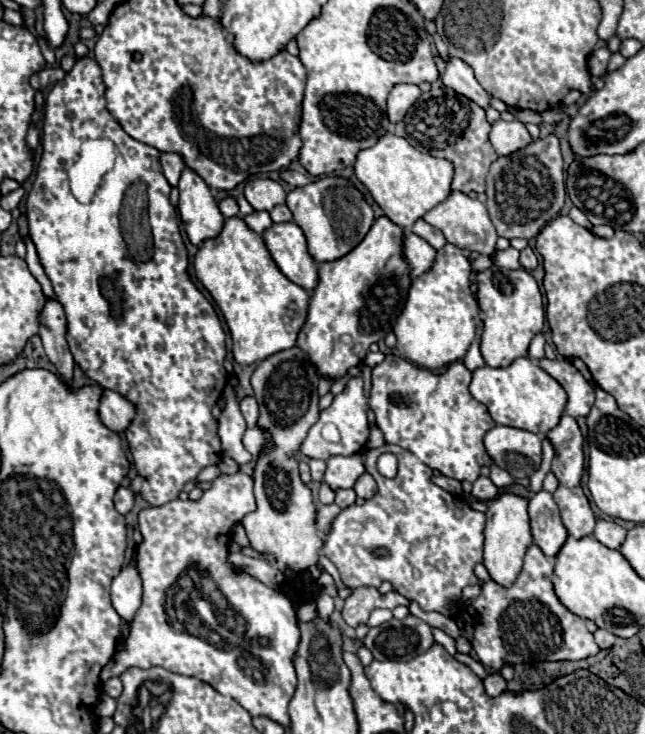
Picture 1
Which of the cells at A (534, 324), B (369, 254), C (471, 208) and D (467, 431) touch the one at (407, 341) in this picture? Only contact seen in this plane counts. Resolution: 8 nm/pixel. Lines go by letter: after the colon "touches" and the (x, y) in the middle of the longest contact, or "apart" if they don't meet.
A: touches (478, 309)
B: touches (403, 304)
C: touches (457, 246)
D: touches (414, 364)

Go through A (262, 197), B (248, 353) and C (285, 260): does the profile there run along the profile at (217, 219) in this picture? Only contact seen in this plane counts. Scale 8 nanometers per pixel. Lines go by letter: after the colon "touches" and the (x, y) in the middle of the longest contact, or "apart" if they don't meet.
A: apart
B: touches (216, 235)
C: apart

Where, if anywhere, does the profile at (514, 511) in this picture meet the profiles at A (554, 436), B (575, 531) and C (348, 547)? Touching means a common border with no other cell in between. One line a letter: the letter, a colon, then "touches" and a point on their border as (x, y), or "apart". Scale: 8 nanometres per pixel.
A: apart
B: apart
C: touches (483, 538)

